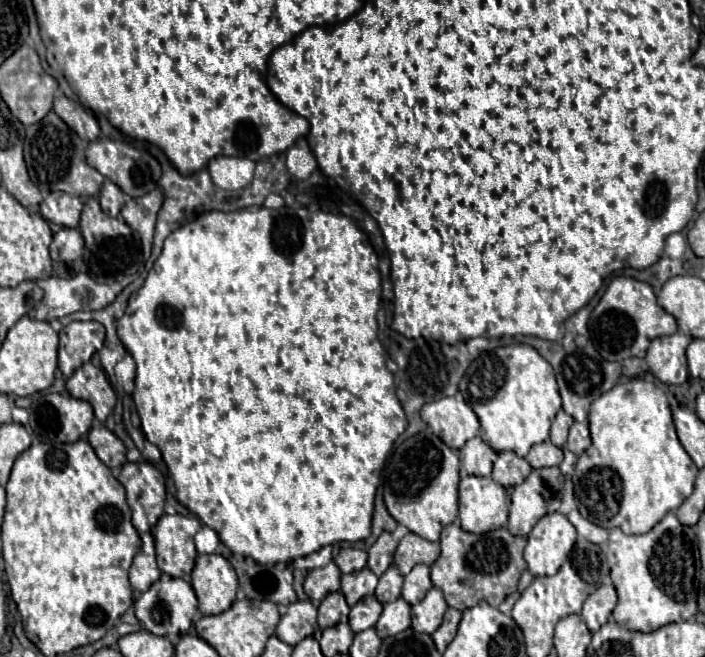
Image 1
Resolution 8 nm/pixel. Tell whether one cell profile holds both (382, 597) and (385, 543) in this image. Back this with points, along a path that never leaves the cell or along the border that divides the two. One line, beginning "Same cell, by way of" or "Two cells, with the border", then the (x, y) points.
Two cells, with the border (378, 576), (381, 576), (392, 564), (394, 564)

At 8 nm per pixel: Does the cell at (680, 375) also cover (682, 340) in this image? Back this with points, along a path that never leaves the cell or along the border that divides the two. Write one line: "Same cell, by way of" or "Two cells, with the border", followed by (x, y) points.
Same cell, by way of (681, 374)

